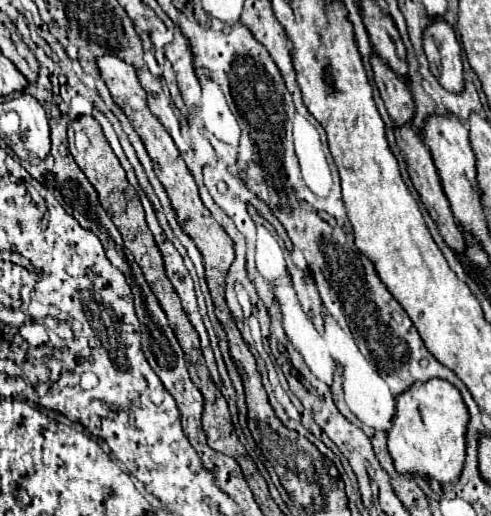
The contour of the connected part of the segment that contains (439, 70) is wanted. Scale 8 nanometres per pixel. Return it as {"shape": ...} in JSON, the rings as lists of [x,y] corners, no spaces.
{"shape":[[[432,22],[424,30],[424,50],[430,62],[432,74],[442,88],[460,94],[464,90],[462,72],[462,48],[448,22]]]}

